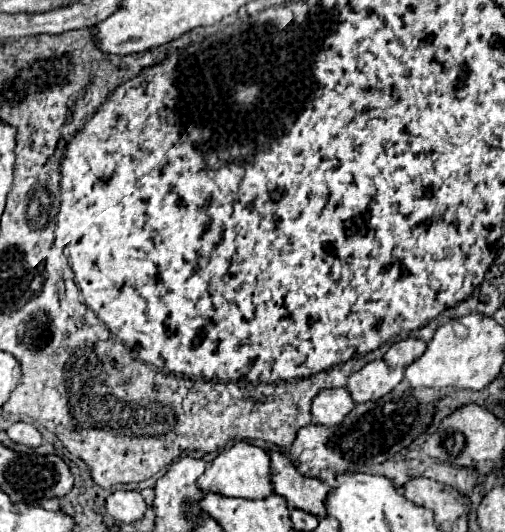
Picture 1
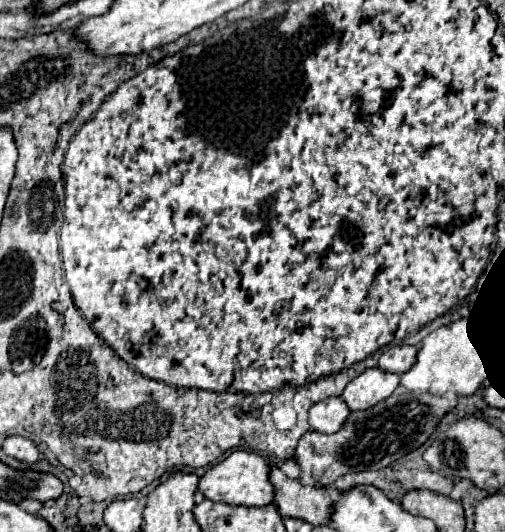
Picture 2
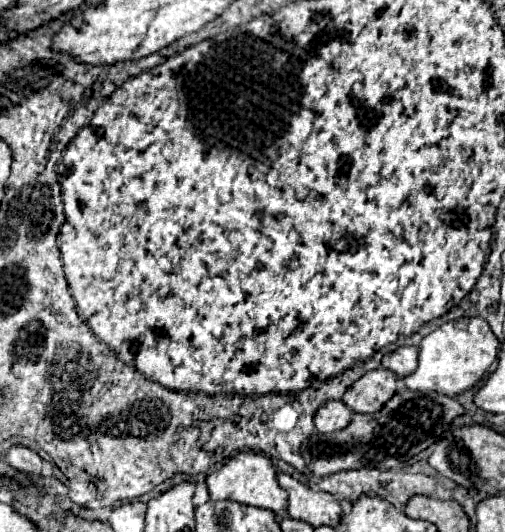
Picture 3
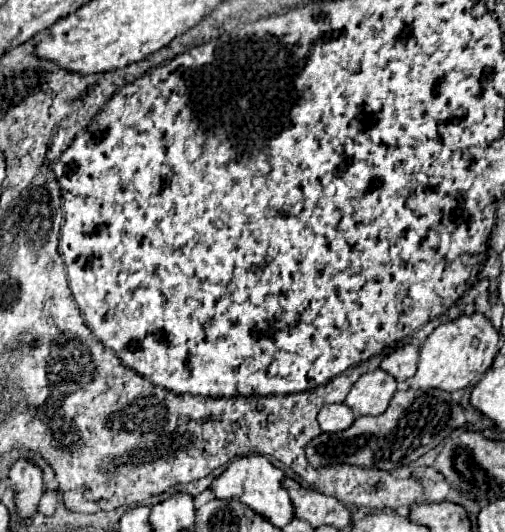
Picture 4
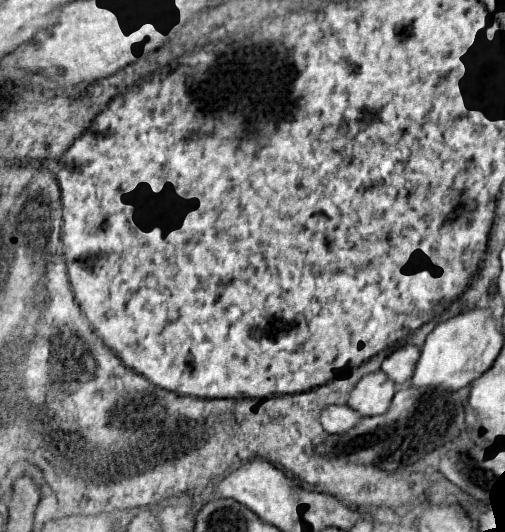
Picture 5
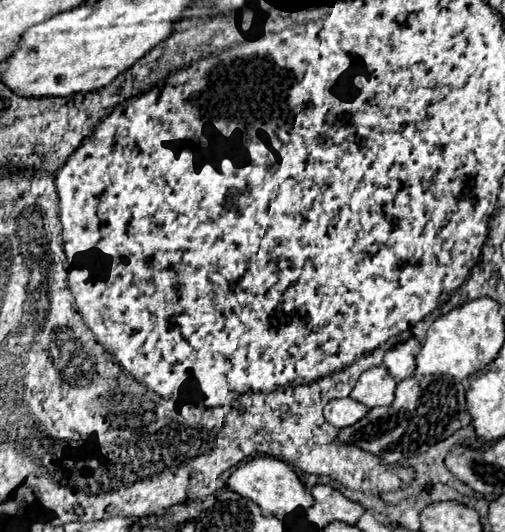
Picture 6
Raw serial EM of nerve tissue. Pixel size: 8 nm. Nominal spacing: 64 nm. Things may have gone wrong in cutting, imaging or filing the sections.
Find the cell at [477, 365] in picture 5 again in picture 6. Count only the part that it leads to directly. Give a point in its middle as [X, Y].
[459, 343]

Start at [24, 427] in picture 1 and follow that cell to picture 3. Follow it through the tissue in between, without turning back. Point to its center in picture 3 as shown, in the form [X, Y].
[20, 458]

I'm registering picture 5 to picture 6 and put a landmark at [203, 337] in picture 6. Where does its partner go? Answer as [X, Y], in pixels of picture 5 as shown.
[205, 329]

